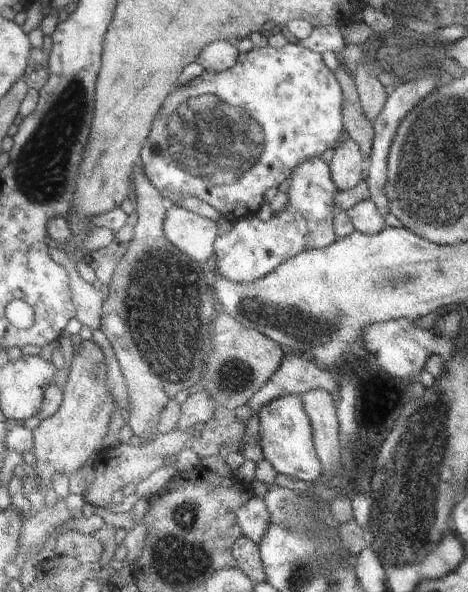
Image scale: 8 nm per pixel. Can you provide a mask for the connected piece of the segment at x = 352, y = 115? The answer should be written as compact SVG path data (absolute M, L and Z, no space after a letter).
M342 64L335 69L334 74L343 86L344 129L347 129L350 137L363 150L363 156L370 157L374 145L374 124L368 121L368 117L363 112L354 77Z

